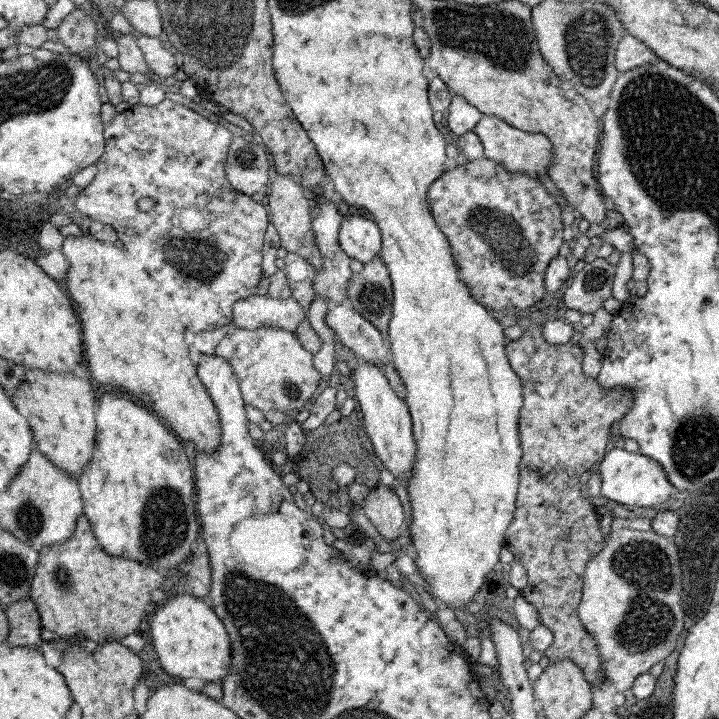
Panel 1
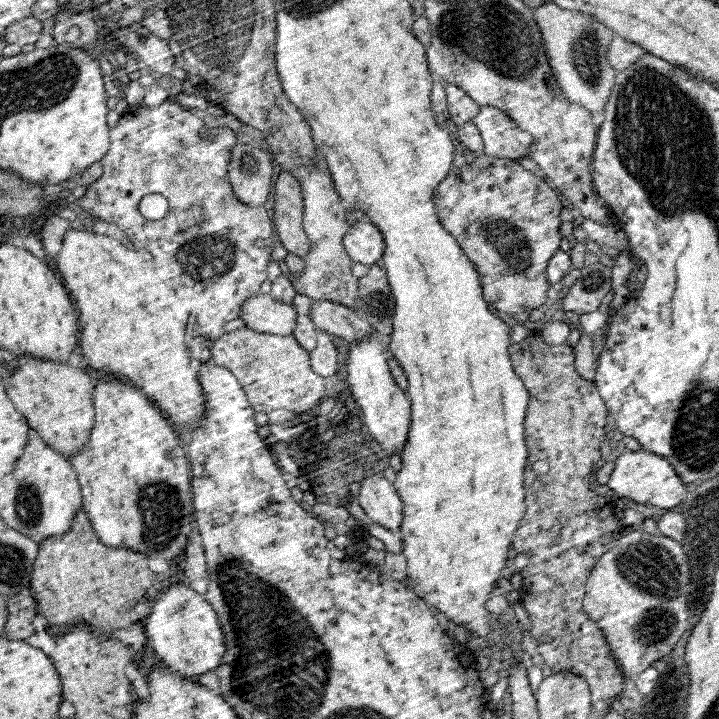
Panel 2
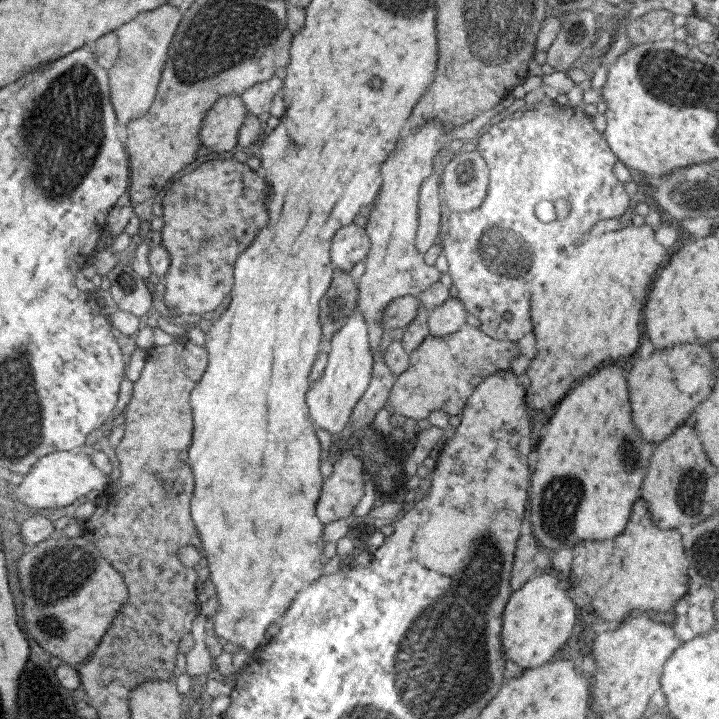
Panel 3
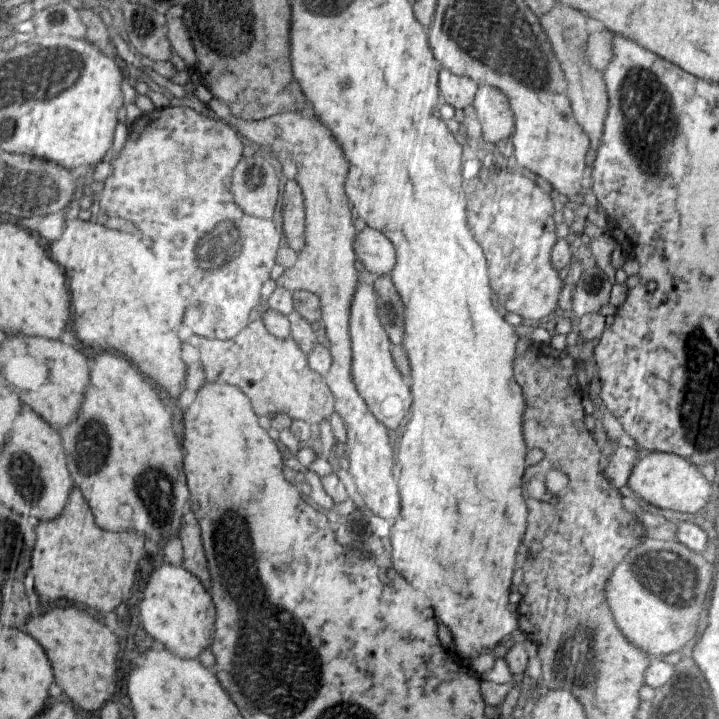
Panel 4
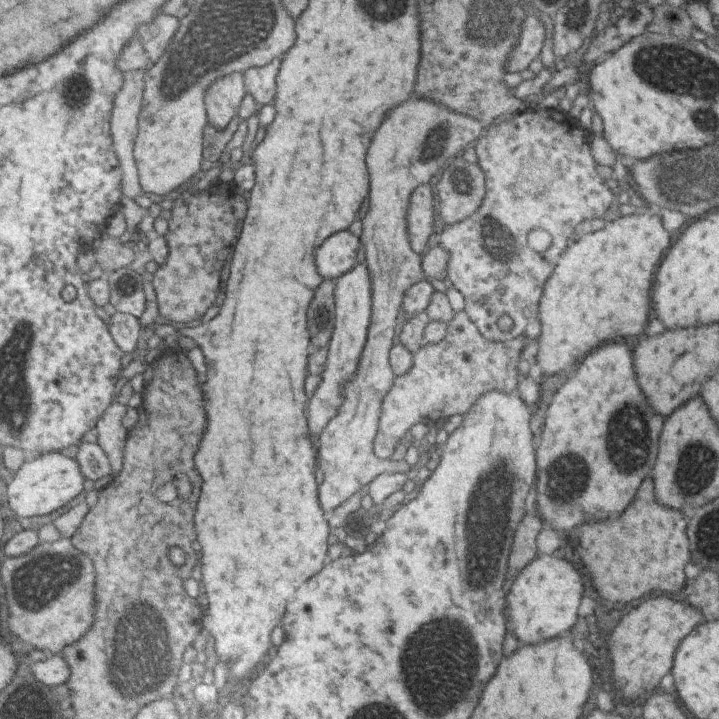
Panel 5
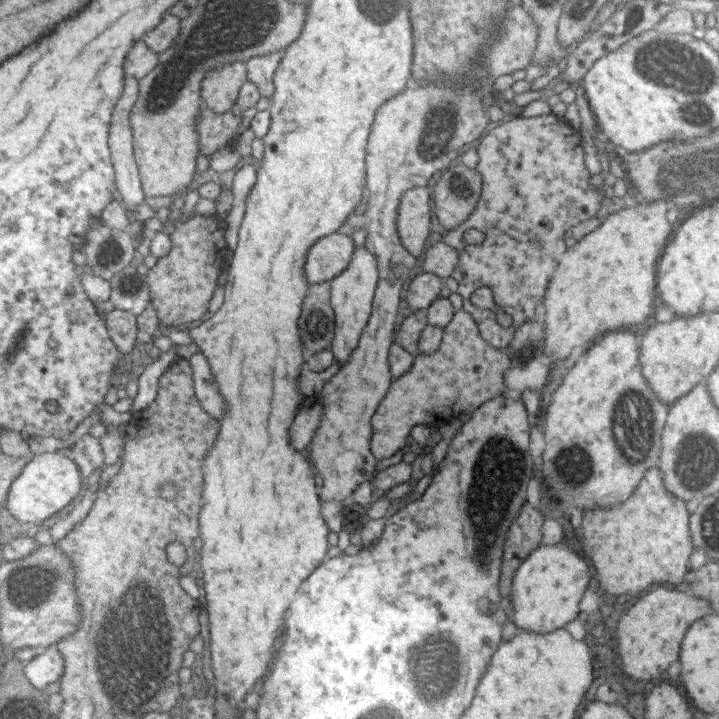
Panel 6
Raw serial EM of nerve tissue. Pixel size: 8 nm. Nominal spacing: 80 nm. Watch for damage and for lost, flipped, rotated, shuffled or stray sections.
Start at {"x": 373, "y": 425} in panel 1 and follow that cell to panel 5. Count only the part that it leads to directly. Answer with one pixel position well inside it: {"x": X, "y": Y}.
{"x": 353, "y": 293}

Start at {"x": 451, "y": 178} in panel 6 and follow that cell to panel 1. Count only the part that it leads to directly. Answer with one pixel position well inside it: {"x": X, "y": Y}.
{"x": 247, "y": 167}

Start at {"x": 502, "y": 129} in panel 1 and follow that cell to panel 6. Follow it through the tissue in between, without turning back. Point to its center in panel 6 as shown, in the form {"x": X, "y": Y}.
{"x": 220, "y": 89}

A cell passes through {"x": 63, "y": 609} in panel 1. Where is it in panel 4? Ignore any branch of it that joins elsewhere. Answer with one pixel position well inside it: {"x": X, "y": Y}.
{"x": 76, "y": 561}

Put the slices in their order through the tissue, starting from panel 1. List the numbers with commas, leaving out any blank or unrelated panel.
1, 2, 3, 4, 5, 6

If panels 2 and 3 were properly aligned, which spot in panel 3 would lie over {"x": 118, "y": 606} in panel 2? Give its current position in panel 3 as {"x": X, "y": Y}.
{"x": 600, "y": 606}

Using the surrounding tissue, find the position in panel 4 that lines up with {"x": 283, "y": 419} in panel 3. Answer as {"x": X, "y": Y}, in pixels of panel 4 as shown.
{"x": 435, "y": 419}

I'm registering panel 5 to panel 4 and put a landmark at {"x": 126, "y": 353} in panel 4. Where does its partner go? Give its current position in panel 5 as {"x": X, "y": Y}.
{"x": 592, "y": 353}

